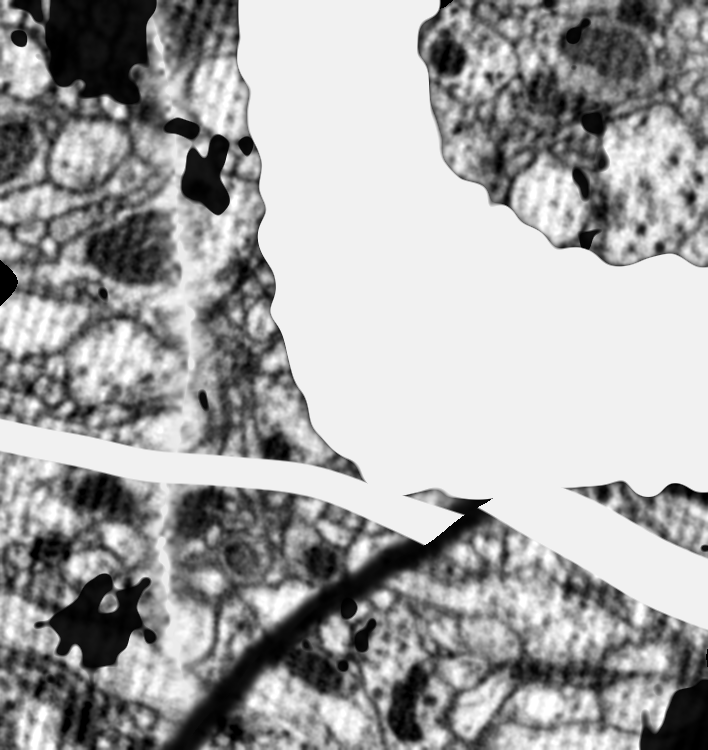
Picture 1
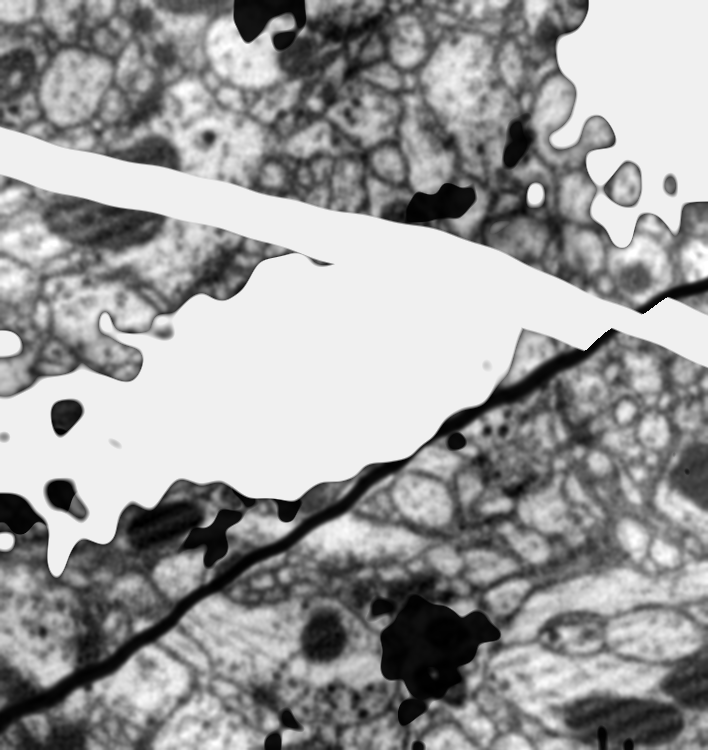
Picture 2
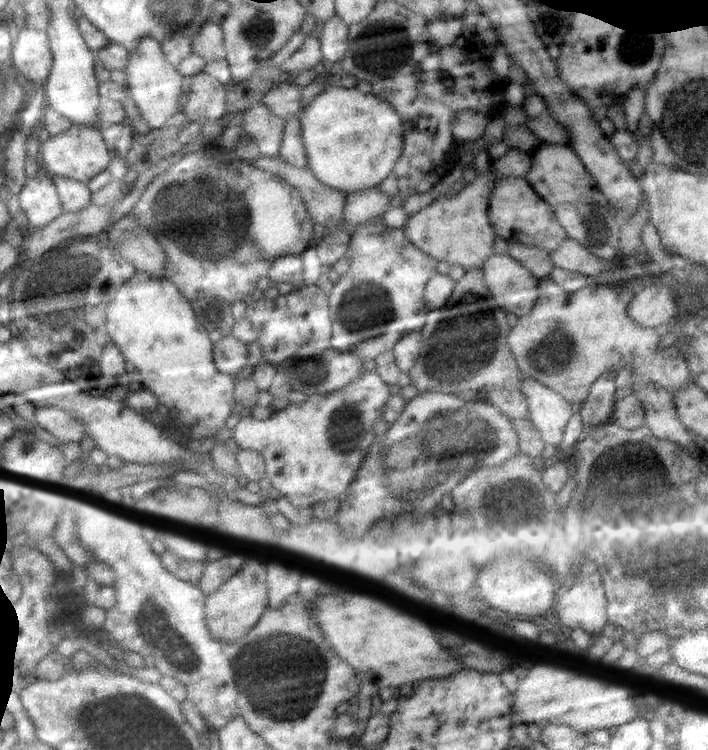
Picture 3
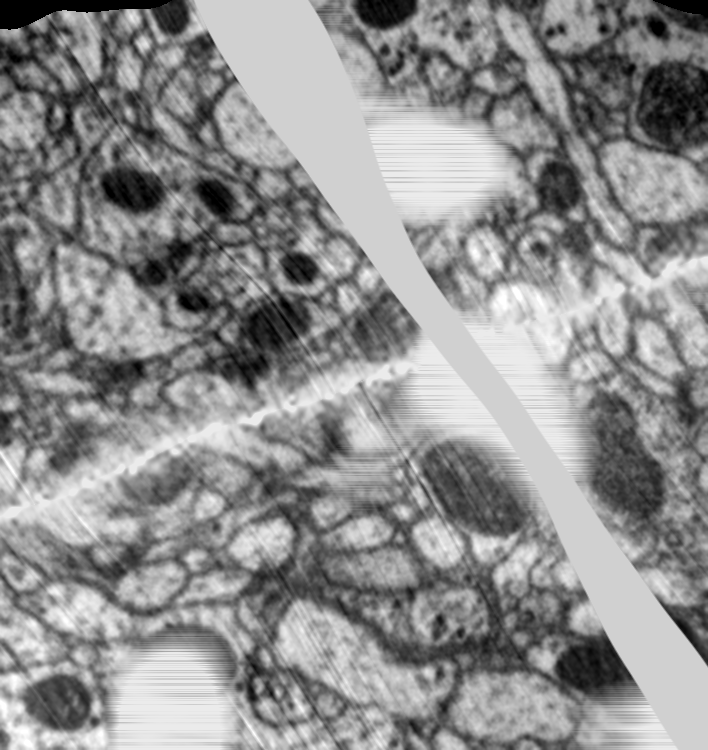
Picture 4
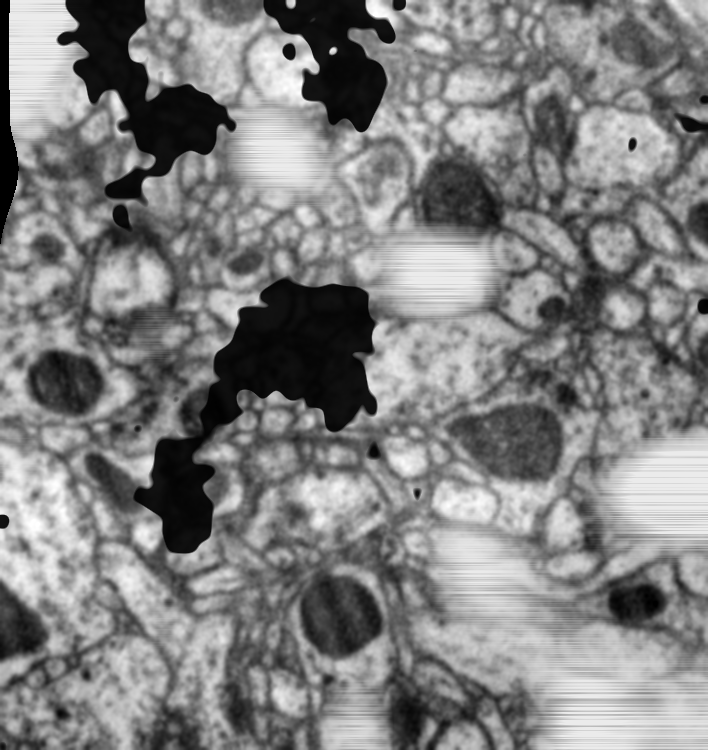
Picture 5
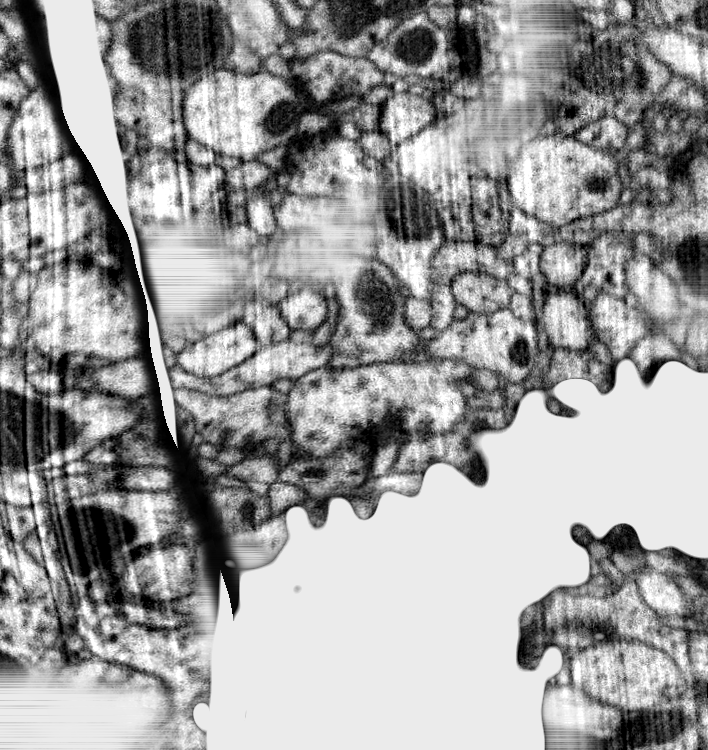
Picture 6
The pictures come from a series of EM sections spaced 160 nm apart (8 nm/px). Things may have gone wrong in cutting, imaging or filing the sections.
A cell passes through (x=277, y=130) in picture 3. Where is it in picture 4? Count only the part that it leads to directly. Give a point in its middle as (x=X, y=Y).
(x=181, y=99)

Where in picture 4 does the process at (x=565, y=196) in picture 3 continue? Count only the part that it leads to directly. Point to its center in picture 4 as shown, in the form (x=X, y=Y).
(x=517, y=121)

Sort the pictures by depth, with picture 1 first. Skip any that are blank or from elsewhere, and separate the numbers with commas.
1, 2, 6, 5, 4, 3

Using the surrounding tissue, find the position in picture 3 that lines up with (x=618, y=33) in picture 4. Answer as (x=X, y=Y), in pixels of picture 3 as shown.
(x=641, y=55)

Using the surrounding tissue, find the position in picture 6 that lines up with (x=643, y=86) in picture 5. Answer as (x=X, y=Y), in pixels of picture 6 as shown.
(x=615, y=115)

